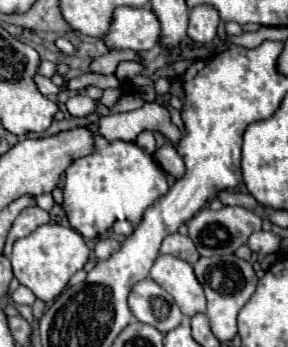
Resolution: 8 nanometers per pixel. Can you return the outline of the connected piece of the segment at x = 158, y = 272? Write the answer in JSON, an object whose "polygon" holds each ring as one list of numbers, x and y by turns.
{"polygon":[[159,255,151,267,151,279,175,299,183,315,193,317,197,313,205,313,207,299,191,263,173,255]]}

